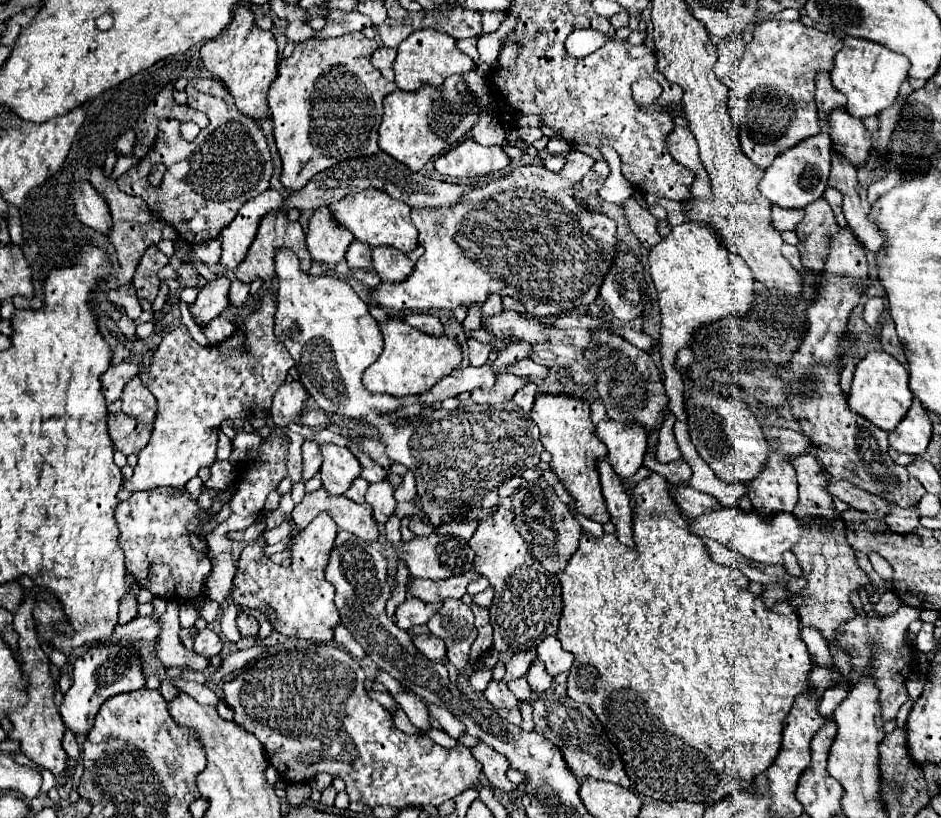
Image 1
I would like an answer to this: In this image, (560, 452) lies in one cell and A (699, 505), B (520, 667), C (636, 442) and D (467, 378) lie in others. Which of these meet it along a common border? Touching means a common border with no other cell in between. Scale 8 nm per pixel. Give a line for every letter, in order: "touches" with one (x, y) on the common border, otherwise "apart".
A: apart
B: apart
C: touches (601, 441)
D: apart

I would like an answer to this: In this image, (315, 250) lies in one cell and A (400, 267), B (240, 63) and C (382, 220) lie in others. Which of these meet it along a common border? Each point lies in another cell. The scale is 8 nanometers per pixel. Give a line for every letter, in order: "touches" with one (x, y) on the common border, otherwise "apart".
A: apart
B: apart
C: touches (338, 226)

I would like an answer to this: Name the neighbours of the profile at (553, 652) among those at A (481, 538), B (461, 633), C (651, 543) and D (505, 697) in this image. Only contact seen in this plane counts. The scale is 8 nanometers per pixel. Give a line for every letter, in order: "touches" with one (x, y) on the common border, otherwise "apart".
A: touches (545, 638)
B: apart
C: touches (566, 651)
D: apart

